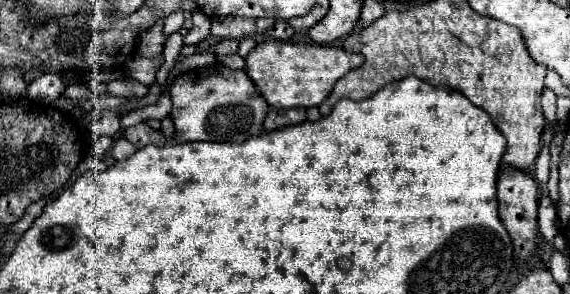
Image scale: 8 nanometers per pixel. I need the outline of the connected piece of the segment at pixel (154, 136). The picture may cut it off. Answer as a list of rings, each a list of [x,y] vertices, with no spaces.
[[[137,124],[125,130],[125,138],[135,144],[135,148],[145,148],[149,144],[153,146],[163,146],[165,138],[159,130],[153,130],[149,124]]]

